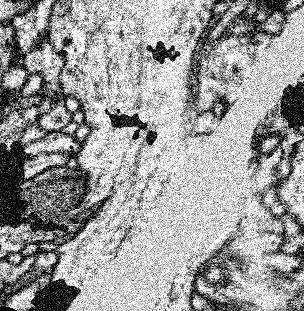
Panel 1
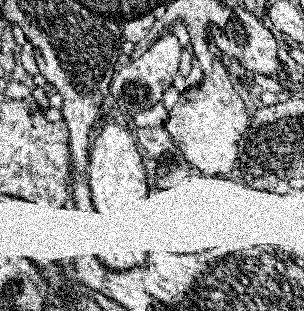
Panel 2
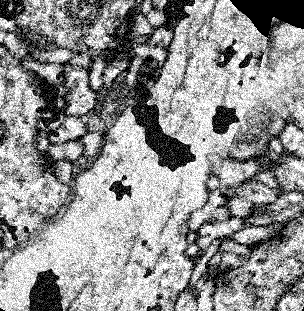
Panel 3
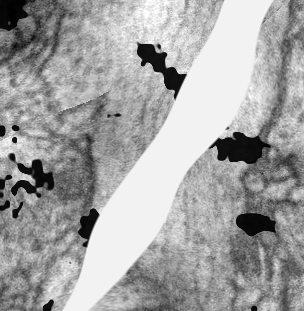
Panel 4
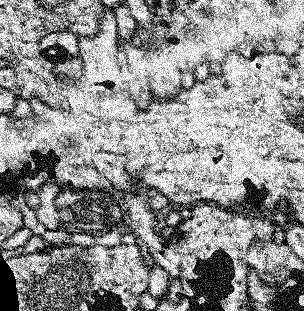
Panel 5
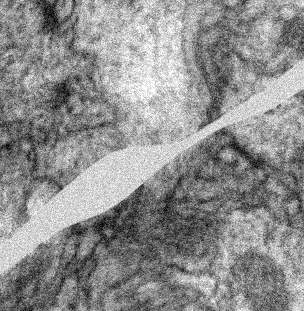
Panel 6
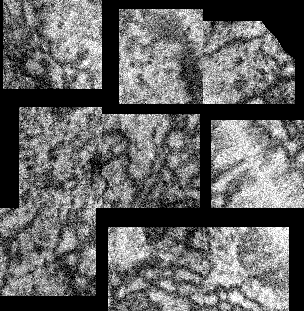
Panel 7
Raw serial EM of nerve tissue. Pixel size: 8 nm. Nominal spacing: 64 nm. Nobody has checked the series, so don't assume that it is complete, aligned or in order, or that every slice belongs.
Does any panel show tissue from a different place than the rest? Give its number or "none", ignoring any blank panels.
2

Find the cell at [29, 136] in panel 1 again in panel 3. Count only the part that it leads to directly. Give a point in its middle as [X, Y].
[239, 207]

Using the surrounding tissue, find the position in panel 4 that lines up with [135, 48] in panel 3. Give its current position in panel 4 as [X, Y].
[272, 285]

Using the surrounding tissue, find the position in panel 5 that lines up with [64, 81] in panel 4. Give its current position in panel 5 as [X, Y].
[225, 80]

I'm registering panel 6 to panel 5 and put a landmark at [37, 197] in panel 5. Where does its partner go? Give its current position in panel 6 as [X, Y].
[187, 291]

